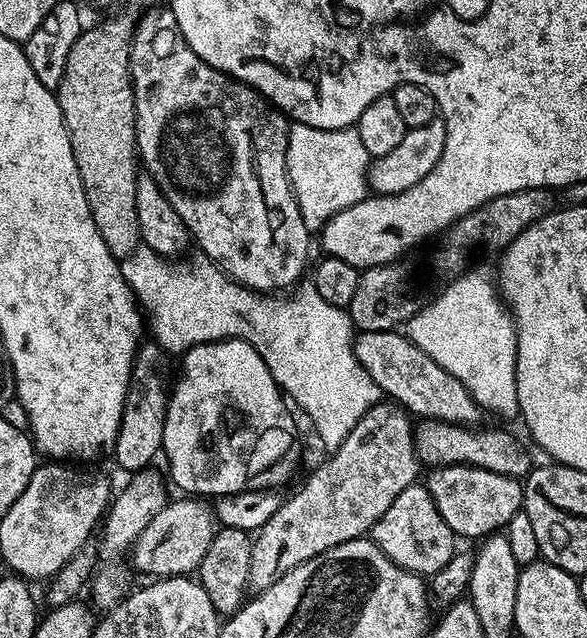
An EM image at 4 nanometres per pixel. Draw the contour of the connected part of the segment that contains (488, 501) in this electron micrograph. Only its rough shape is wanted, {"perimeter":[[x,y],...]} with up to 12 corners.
{"perimeter":[[468,463],[427,486],[454,536],[481,541],[523,507],[518,480]]}

